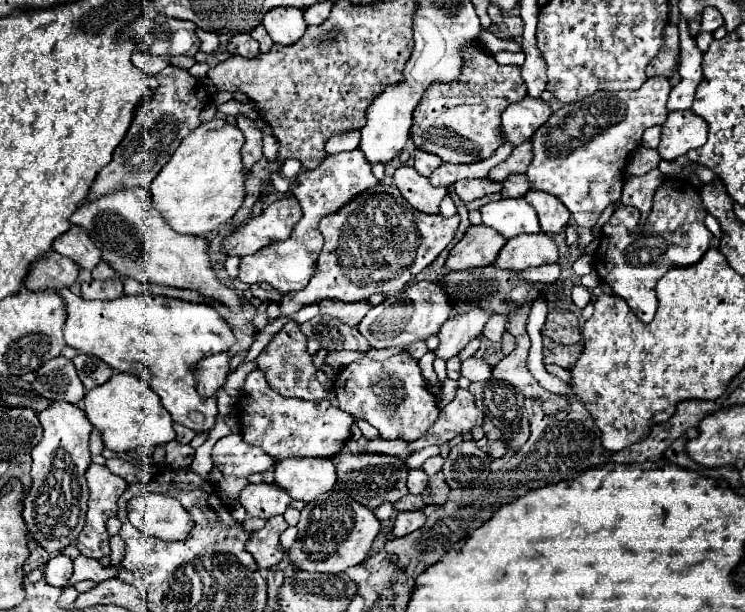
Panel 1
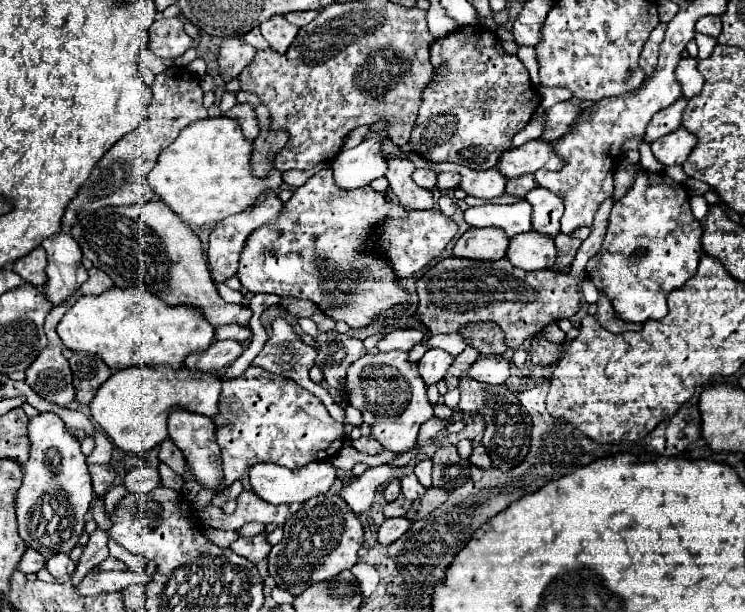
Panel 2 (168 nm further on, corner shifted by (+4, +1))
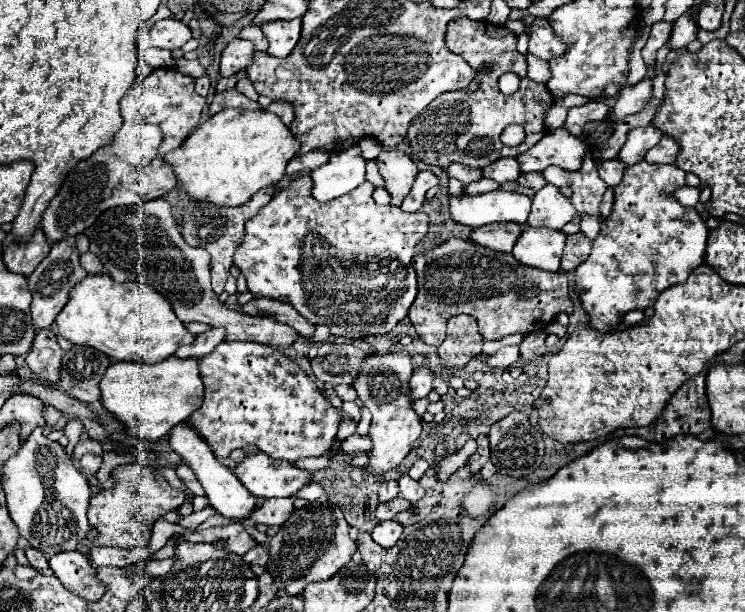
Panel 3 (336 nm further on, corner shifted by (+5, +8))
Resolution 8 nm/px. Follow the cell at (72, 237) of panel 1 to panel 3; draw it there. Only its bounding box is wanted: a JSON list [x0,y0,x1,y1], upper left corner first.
[27,237,87,331]

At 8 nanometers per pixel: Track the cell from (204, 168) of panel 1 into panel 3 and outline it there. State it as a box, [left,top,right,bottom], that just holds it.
[165,109,299,207]

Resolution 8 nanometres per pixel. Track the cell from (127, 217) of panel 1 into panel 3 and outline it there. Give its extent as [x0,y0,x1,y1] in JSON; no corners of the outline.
[85,199,299,349]

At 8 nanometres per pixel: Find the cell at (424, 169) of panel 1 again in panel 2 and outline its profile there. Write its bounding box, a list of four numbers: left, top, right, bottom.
[412,168,436,188]

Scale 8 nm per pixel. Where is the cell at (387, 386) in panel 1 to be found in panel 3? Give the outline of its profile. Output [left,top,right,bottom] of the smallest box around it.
[353,353,421,475]

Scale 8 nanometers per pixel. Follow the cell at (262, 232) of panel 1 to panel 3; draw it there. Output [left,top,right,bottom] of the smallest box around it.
[181,185,275,295]

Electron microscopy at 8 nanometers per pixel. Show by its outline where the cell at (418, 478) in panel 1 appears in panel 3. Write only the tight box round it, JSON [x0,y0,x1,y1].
[399,475,425,503]

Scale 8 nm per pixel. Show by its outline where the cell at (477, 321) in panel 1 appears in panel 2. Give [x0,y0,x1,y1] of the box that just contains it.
[418,348,454,384]

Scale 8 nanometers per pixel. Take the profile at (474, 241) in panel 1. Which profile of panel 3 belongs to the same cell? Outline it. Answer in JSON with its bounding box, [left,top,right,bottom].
[471,223,525,253]

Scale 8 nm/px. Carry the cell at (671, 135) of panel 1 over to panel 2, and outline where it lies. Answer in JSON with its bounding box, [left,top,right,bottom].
[652,128,698,166]

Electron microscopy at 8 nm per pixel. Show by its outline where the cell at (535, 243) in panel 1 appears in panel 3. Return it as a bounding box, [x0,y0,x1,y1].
[513,227,567,271]

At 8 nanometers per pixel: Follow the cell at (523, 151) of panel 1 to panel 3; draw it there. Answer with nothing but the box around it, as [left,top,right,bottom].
[519,127,587,173]

